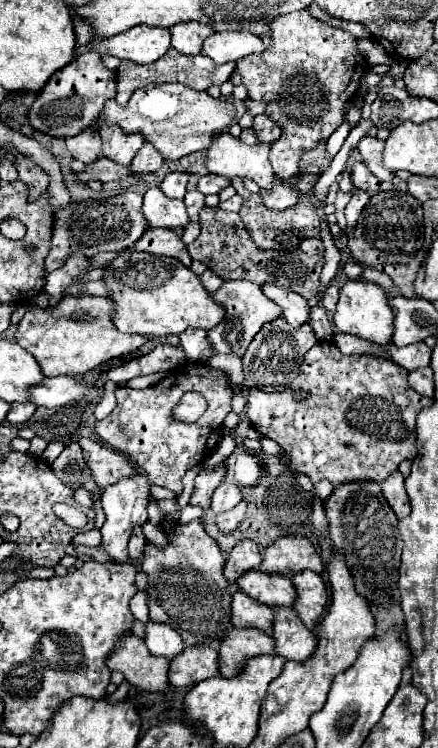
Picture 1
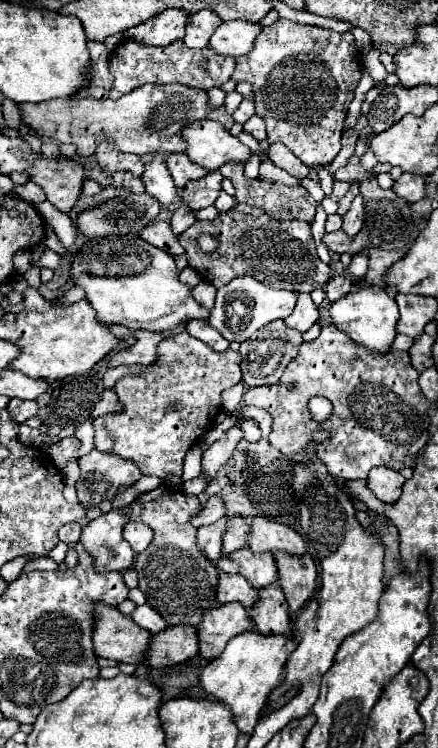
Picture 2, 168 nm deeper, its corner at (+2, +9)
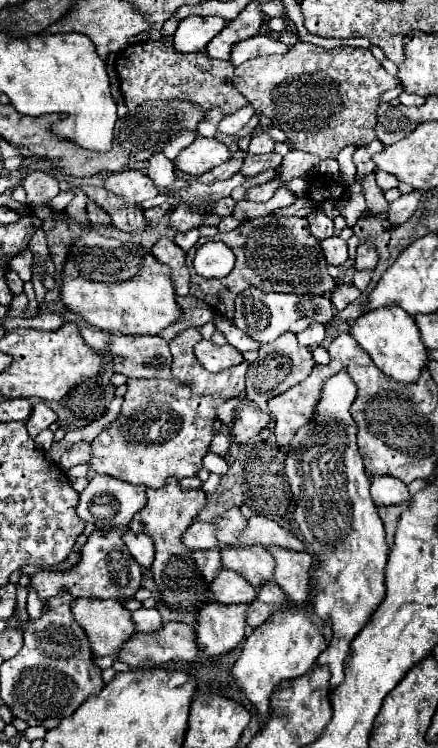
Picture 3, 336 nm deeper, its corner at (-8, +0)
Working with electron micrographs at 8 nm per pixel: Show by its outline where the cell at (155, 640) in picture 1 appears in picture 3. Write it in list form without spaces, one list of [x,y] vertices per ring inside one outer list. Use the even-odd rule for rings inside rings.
[[[140,607],[138,611],[132,613],[132,621],[134,621],[134,627],[136,631],[156,631],[162,627],[162,617],[158,613],[158,609],[146,609],[146,607]]]

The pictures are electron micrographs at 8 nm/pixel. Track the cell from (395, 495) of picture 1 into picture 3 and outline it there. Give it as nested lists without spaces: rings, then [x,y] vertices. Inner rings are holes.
[[[390,475],[372,477],[370,491],[372,491],[372,499],[376,505],[396,505],[402,501],[410,501],[408,487]]]

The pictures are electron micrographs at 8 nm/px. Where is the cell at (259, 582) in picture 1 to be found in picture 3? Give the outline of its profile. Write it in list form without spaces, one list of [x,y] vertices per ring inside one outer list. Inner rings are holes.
[[[262,545],[220,547],[220,555],[222,555],[222,567],[234,569],[256,589],[272,579],[276,563],[274,557],[270,557],[270,553]]]

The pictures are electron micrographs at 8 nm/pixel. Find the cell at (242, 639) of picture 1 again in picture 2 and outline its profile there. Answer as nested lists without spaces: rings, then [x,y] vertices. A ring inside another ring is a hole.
[[[224,604],[204,614],[198,626],[200,656],[206,660],[216,660],[230,638],[252,630],[252,618],[242,604]]]

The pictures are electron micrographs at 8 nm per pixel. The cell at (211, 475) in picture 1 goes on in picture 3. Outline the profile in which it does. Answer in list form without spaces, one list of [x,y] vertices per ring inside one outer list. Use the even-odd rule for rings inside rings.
[[[242,403],[236,413],[234,413],[234,423],[232,423],[232,435],[238,443],[248,441],[250,437],[256,437],[266,425],[270,423],[270,415],[260,411],[252,403]]]

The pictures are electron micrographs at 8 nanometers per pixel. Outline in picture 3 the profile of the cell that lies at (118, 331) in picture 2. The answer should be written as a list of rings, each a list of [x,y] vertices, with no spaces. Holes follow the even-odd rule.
[[[91,327],[82,328],[80,333],[82,337],[84,337],[84,341],[86,341],[92,349],[106,351],[107,344],[111,337],[110,333],[92,329]]]

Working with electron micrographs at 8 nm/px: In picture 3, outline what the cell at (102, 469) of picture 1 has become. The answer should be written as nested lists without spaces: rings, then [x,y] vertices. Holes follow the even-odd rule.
[[[96,475],[86,485],[86,489],[80,493],[80,503],[76,507],[76,513],[86,523],[94,523],[98,531],[108,533],[110,529],[128,529],[134,513],[138,513],[142,505],[146,505],[146,487],[144,485],[128,485],[114,477]]]

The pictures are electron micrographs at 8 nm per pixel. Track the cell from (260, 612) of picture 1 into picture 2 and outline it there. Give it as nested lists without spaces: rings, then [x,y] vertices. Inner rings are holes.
[[[220,572],[218,596],[216,598],[220,604],[240,602],[240,604],[244,604],[244,608],[252,608],[252,604],[258,598],[258,590],[252,588],[248,584],[248,580],[244,580],[244,576],[232,576],[232,574]]]

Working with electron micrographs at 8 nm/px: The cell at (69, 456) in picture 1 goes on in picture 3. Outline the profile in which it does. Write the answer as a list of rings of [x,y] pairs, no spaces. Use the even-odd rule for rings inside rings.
[[[80,441],[80,443],[74,443],[68,447],[68,451],[60,457],[60,467],[64,471],[68,471],[70,467],[78,465],[78,463],[88,463],[92,457],[92,451],[90,451],[90,445],[86,441]]]

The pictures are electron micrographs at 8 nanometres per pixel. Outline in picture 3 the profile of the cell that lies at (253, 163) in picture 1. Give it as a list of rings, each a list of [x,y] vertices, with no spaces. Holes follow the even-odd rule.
[[[198,135],[190,147],[180,151],[180,155],[174,159],[174,167],[182,173],[200,177],[216,165],[228,161],[230,155],[232,153],[228,151],[228,147],[218,139],[206,139]]]

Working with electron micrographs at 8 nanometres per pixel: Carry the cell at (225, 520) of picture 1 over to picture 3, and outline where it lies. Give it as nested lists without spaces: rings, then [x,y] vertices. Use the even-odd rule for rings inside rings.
[[[214,547],[210,551],[194,551],[192,553],[192,559],[196,561],[200,573],[202,573],[202,579],[206,583],[212,583],[216,573],[222,569],[222,563],[220,563],[220,547]]]

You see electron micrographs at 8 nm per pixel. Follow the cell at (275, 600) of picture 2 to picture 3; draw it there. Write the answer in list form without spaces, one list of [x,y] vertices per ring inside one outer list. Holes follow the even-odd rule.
[[[268,581],[266,585],[260,587],[260,591],[256,593],[256,599],[248,605],[248,613],[246,613],[246,623],[256,629],[260,627],[274,611],[282,609],[288,603],[288,597],[282,589],[278,589],[278,585],[274,581]]]

